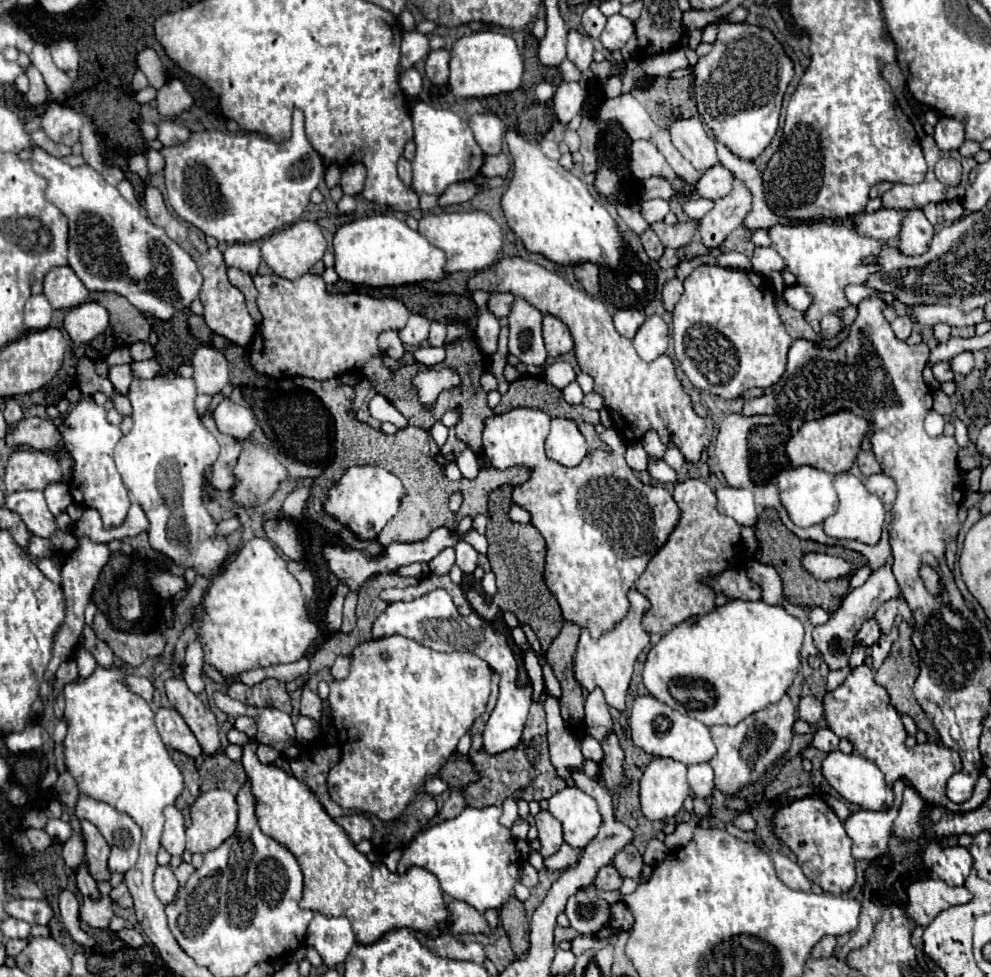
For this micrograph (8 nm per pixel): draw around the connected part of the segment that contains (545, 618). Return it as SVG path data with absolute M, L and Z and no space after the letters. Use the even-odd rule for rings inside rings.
M501 486L489 496L489 528L485 536L489 540L487 558L491 562L493 574L497 576L497 594L493 596L493 604L501 612L513 612L521 626L523 624L531 626L531 630L539 638L541 654L545 656L545 650L551 646L551 642L561 632L565 618L555 600L553 604L549 604L553 596L543 576L543 566L545 566L543 536L531 524L513 524L509 520L507 512L511 508L511 490L513 486Z

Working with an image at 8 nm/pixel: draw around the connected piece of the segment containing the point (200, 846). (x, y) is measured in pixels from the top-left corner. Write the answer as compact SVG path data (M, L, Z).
M209 790L191 806L191 826L187 828L187 850L209 852L235 832L237 802L227 790Z

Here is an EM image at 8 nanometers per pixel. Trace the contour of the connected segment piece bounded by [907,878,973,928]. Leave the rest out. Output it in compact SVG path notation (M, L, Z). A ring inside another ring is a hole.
M939 878L915 882L907 888L907 894L909 894L907 914L915 924L923 928L931 924L939 912L957 904L967 904L973 898L965 886L949 886Z

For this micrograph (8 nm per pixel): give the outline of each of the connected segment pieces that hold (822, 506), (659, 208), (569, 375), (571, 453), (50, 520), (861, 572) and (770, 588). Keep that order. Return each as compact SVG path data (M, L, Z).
M801 466L801 468L789 468L783 470L779 474L779 496L783 506L789 512L789 518L797 524L797 526L813 526L813 524L823 524L829 516L833 516L837 512L839 506L839 496L833 488L833 476L811 468L811 466Z
M655 198L655 200L647 200L643 202L641 206L641 216L649 222L649 224L655 224L655 222L661 222L669 212L669 204Z
M555 362L543 370L543 378L555 388L565 388L575 380L575 370L567 362Z
M553 418L551 432L545 442L547 456L567 468L579 466L587 454L587 444L577 424L567 418Z
M23 490L7 494L5 508L19 514L27 530L35 536L49 538L57 530L55 516L47 510L45 496L39 490Z
M869 566L859 568L859 570L851 576L851 580L849 580L849 590L855 590L855 588L863 586L863 584L865 584L865 580L869 578L869 574L871 574L871 568L869 568Z
M751 562L747 566L747 576L759 584L761 592L763 592L763 602L767 604L779 604L781 602L781 578L777 574L777 570L769 564L761 564L761 562Z

